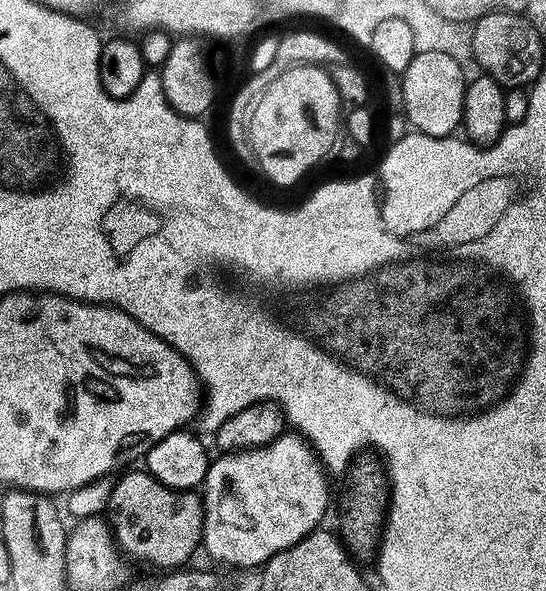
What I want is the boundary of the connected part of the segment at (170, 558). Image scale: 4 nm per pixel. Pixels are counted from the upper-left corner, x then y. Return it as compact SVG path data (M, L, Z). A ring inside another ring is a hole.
M131 468L114 479L111 495L107 501L105 521L110 526L113 538L125 538L125 540L115 540L115 543L128 559L140 558L151 566L160 566L160 571L171 572L176 568L186 567L193 550L201 546L203 500L195 490L174 490L158 482L154 476L147 473L146 469Z

